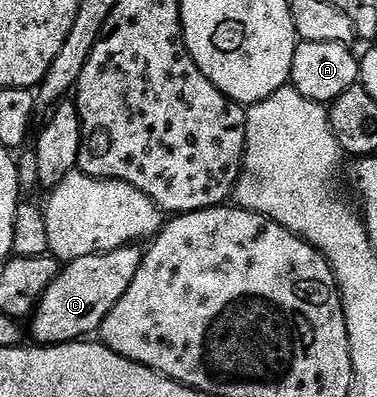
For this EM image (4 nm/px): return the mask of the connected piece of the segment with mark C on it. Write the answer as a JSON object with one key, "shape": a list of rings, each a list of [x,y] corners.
{"shape":[[[130,244],[102,254],[79,256],[74,262],[64,263],[61,273],[47,288],[47,292],[43,292],[37,302],[37,309],[31,315],[32,341],[55,346],[96,335],[111,308],[115,308],[115,304],[123,300],[123,292],[131,288],[131,280],[135,280],[135,272],[139,272],[142,257],[142,247]]]}

